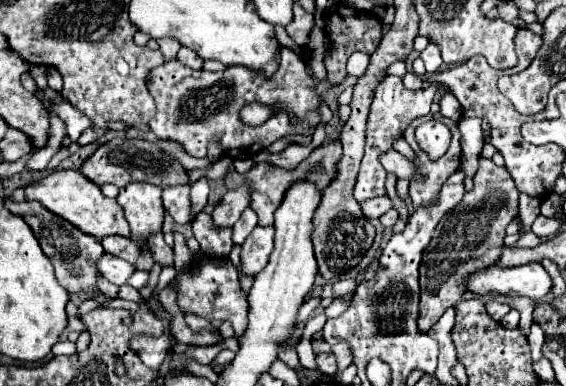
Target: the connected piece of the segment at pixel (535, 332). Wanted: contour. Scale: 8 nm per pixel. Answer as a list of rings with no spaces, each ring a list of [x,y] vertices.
[[[534,321],[532,327],[530,327],[530,335],[528,335],[528,341],[530,341],[530,349],[532,349],[532,363],[540,361],[544,355],[542,355],[542,345],[546,341],[544,333],[542,333],[542,327]]]

